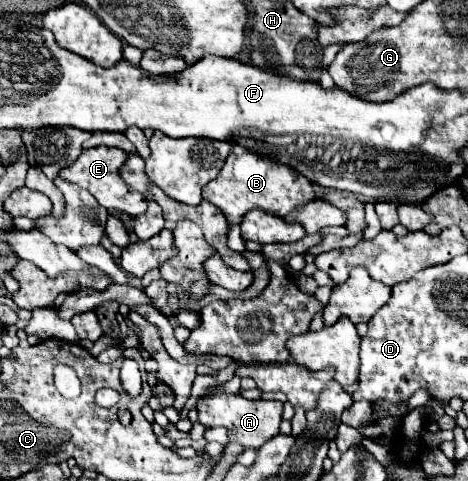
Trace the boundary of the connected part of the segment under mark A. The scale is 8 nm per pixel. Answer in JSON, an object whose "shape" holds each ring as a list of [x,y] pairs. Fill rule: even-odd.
{"shape":[[[213,393],[197,401],[199,423],[205,427],[227,427],[229,439],[241,443],[243,447],[261,447],[271,437],[279,435],[281,411],[283,411],[281,401],[265,401],[265,399],[249,401],[241,395],[229,395],[229,393]]]}

